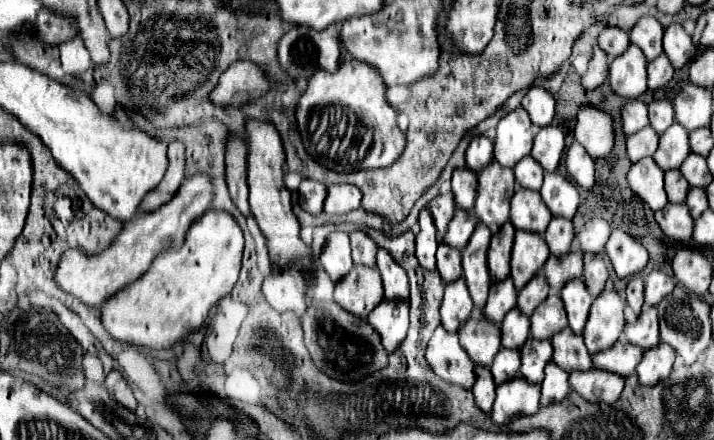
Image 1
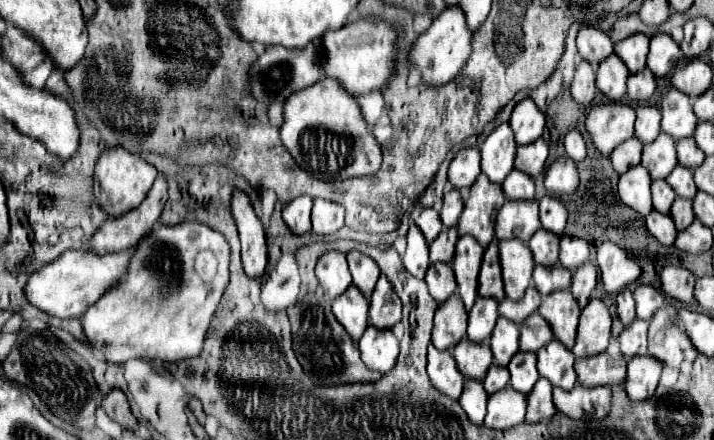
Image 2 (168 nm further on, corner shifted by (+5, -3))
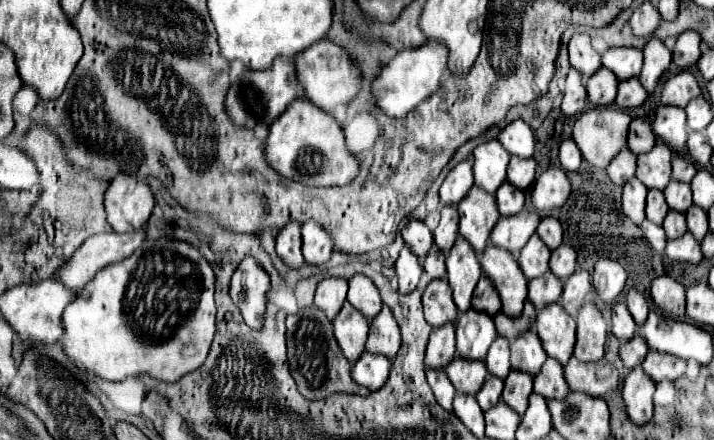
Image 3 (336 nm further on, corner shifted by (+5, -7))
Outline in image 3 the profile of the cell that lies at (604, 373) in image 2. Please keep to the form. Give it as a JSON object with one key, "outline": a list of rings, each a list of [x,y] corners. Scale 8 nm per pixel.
{"outline":[[[575,357],[565,365],[565,381],[571,391],[581,391],[593,397],[603,397],[607,391],[607,381],[599,379],[593,363],[581,363]]]}

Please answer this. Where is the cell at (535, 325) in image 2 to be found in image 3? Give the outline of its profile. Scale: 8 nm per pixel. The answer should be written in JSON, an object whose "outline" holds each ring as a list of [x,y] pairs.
{"outline":[[[535,331],[523,333],[517,337],[517,341],[511,341],[511,369],[537,375],[541,365],[547,359],[547,353],[543,351],[541,339],[537,337]]]}

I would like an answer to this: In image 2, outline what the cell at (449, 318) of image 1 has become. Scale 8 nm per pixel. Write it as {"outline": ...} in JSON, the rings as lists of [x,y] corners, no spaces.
{"outline":[[[453,293],[443,305],[435,311],[435,327],[433,327],[433,345],[437,349],[451,349],[465,337],[467,331],[467,311],[461,305],[461,297]]]}

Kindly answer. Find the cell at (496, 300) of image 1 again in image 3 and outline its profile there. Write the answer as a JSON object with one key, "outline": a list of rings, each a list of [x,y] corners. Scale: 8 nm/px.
{"outline":[[[469,309],[457,319],[457,355],[463,359],[483,361],[487,349],[497,339],[493,319],[487,313],[477,313]]]}

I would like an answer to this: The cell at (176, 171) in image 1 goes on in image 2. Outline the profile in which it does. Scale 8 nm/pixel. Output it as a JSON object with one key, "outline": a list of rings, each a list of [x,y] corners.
{"outline":[[[159,173],[149,195],[143,199],[143,203],[137,209],[131,209],[121,217],[113,217],[113,219],[109,217],[101,225],[101,229],[93,235],[91,249],[95,253],[113,253],[133,247],[139,239],[151,233],[153,225],[161,217],[167,197],[169,197],[167,179],[163,173]]]}

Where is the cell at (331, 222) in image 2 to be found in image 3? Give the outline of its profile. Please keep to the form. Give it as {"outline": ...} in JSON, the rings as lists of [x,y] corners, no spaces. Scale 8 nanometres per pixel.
{"outline":[[[307,221],[301,227],[301,239],[303,239],[303,257],[307,265],[325,265],[331,257],[331,237],[327,231],[323,231],[321,225],[315,221]]]}

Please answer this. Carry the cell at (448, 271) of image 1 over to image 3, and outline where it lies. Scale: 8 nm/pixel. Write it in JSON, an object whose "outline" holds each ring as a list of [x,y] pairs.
{"outline":[[[437,279],[427,285],[423,293],[423,313],[425,321],[435,329],[457,321],[459,313],[453,305],[453,297],[449,293],[449,285],[445,285],[445,279]]]}

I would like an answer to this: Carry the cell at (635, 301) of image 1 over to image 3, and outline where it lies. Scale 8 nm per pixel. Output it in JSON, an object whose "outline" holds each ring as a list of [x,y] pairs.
{"outline":[[[615,303],[611,313],[611,335],[619,341],[629,341],[637,331],[633,317],[629,317],[629,309],[625,309],[625,303]]]}

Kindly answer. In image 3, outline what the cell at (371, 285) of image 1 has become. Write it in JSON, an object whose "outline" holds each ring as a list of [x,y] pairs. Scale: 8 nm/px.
{"outline":[[[345,303],[341,313],[337,313],[333,327],[335,327],[335,339],[345,359],[355,363],[365,351],[365,337],[369,331],[369,321],[349,303]]]}

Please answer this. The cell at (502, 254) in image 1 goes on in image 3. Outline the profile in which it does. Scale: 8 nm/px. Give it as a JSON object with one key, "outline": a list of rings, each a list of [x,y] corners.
{"outline":[[[483,277],[479,279],[479,283],[477,283],[477,287],[475,287],[471,307],[473,307],[475,311],[483,311],[483,313],[487,313],[487,315],[491,315],[491,317],[501,311],[501,299],[497,297],[497,291],[495,291],[493,285],[489,285],[489,281],[485,281]]]}

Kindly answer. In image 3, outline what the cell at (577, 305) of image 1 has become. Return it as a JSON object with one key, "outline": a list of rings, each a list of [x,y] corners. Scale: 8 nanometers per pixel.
{"outline":[[[553,303],[539,311],[537,335],[549,357],[561,361],[561,365],[569,361],[575,345],[575,319],[569,317],[561,305]]]}

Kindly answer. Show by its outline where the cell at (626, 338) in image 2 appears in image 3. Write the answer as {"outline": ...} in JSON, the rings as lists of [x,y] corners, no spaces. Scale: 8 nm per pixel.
{"outline":[[[635,335],[631,341],[621,343],[621,347],[619,347],[619,357],[621,357],[621,361],[623,361],[623,365],[625,365],[627,369],[633,369],[633,367],[641,365],[641,361],[645,359],[645,353],[647,353],[647,351],[649,351],[649,349],[647,349],[645,341],[641,341],[641,339]]]}

